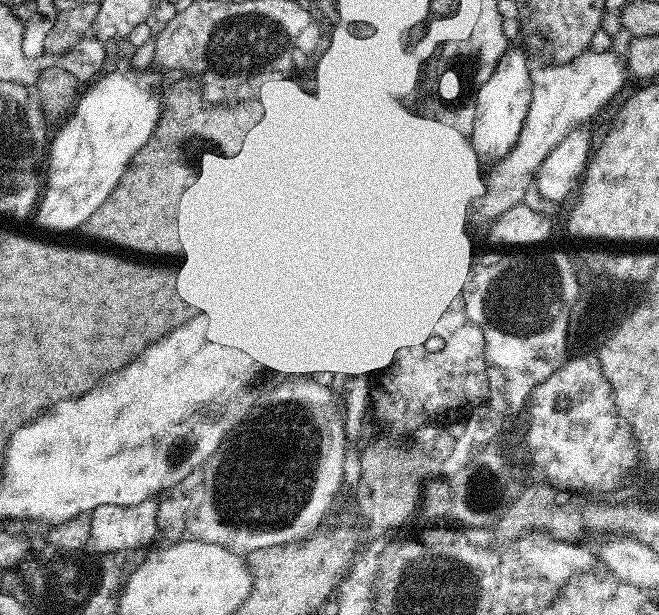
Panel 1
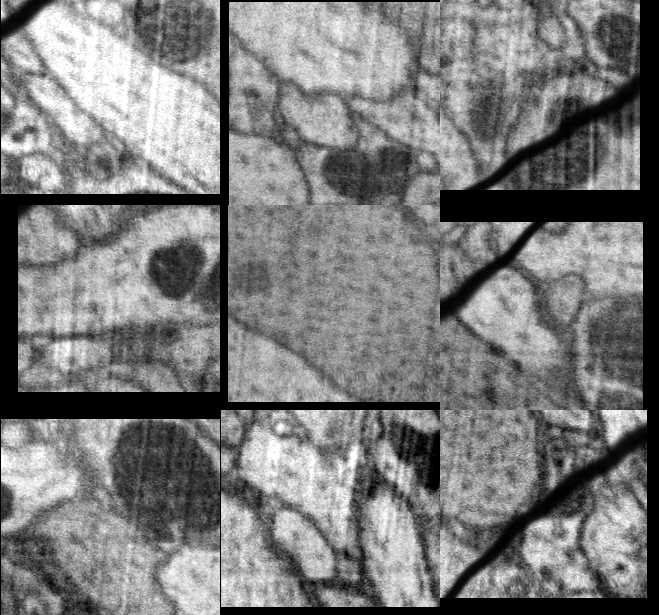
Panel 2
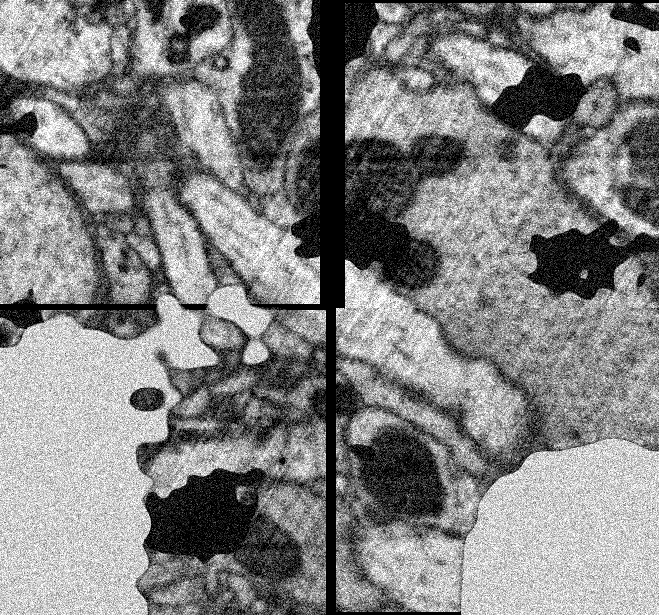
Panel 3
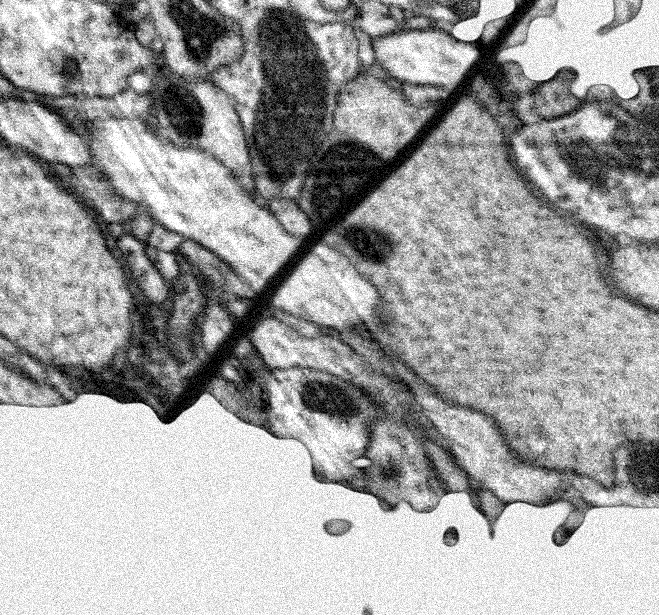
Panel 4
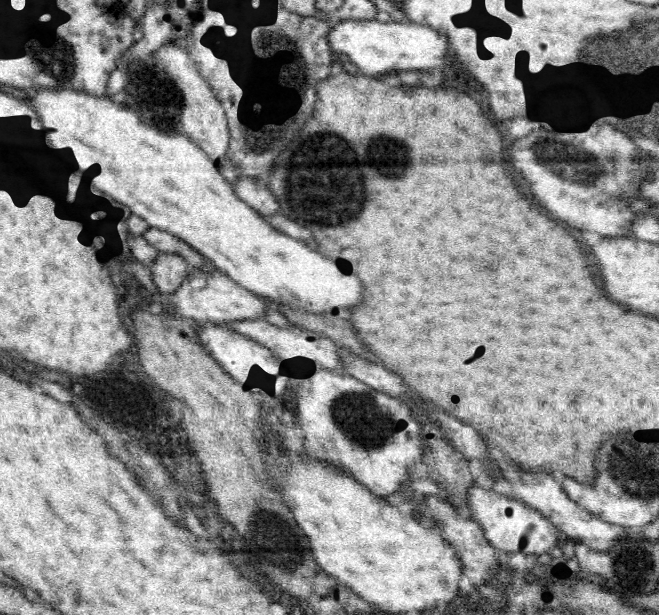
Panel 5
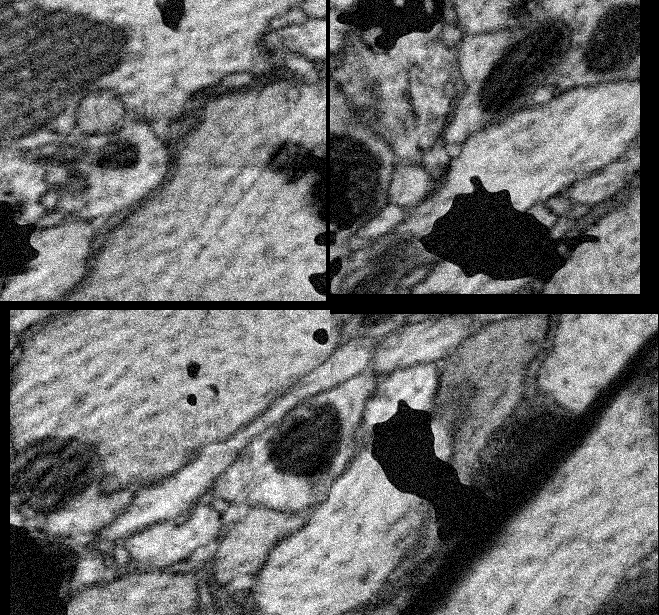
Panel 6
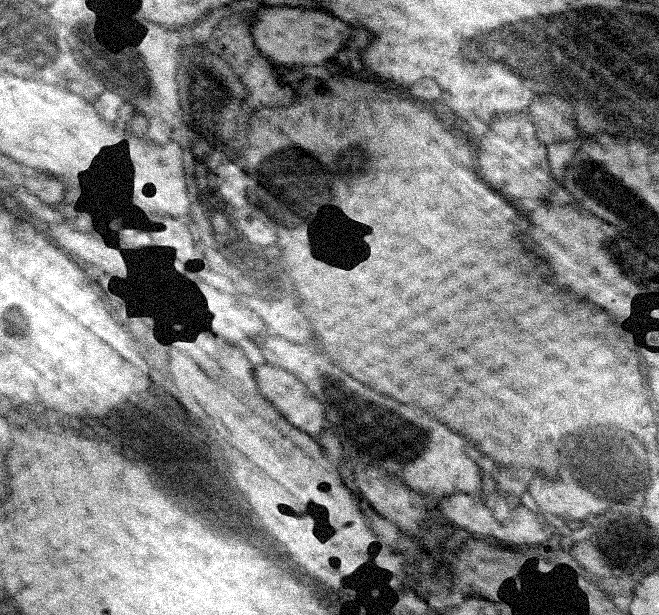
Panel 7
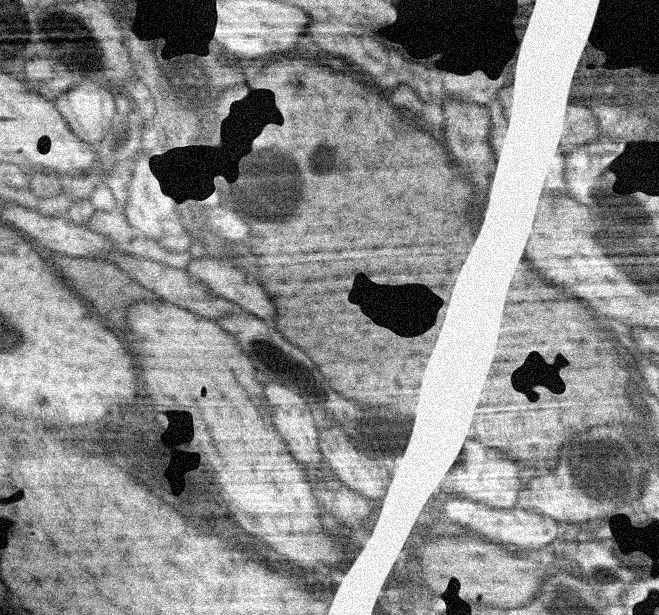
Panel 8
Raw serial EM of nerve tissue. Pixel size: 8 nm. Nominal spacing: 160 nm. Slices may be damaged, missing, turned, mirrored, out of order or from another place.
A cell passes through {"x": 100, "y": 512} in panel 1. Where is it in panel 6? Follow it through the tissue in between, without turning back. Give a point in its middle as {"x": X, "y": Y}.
{"x": 162, "y": 544}

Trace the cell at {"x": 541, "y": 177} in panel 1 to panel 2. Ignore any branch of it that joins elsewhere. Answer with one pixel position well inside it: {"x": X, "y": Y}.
{"x": 292, "y": 530}

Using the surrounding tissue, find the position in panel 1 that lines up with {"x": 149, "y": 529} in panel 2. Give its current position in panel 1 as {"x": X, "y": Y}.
{"x": 285, "y": 517}

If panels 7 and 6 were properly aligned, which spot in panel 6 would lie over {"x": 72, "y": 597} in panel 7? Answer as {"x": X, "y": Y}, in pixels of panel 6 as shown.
{"x": 561, "y": 579}

